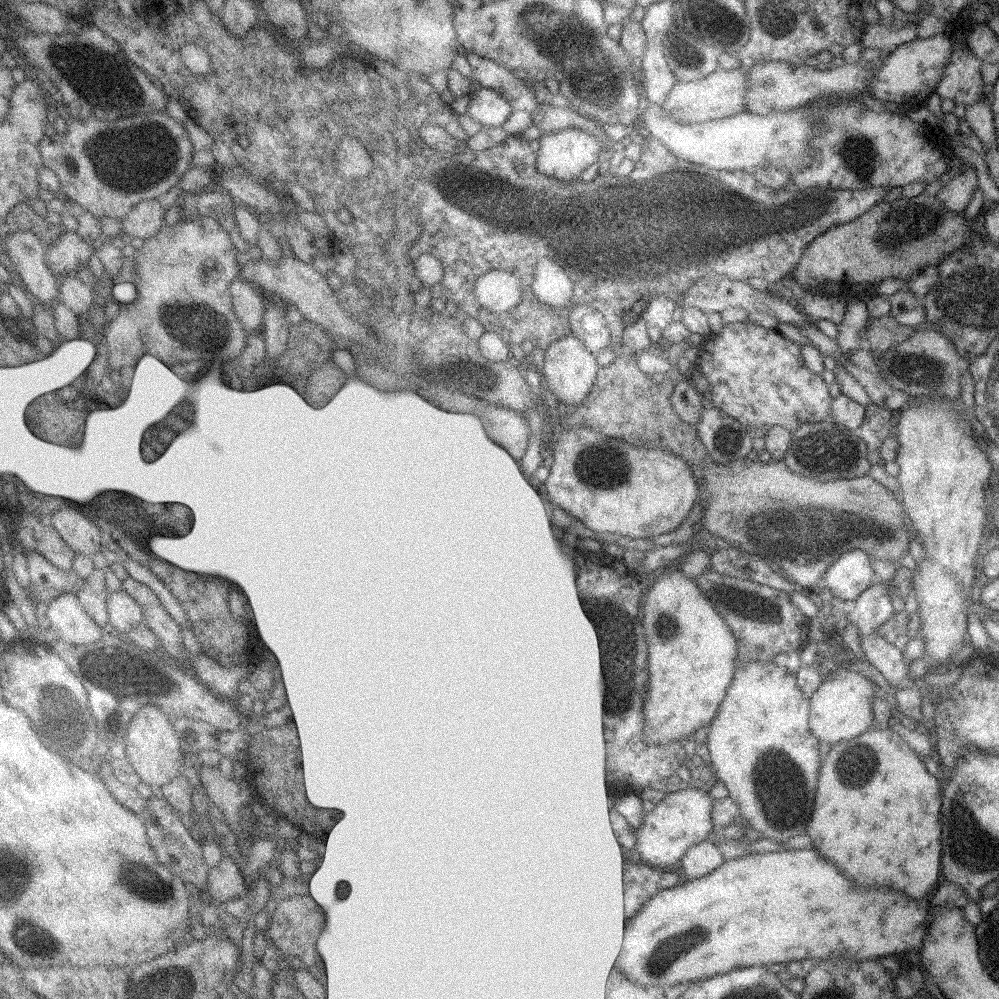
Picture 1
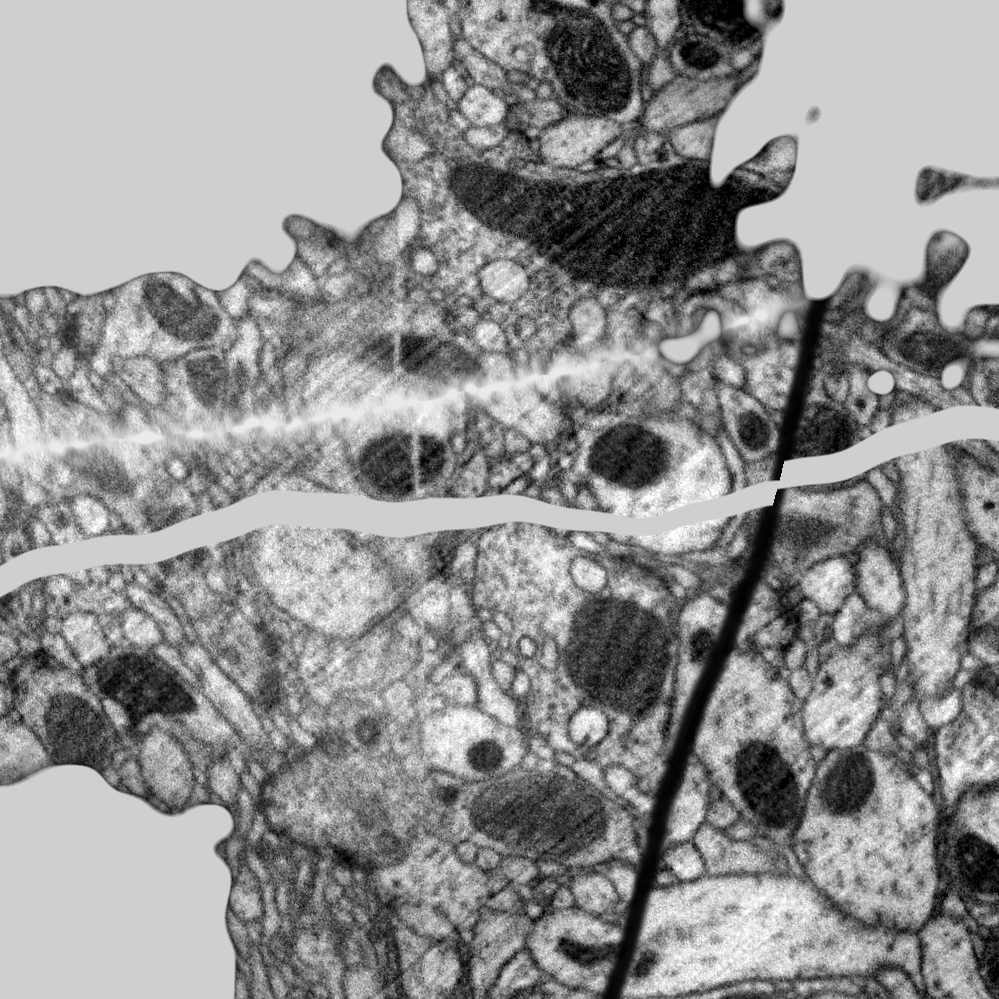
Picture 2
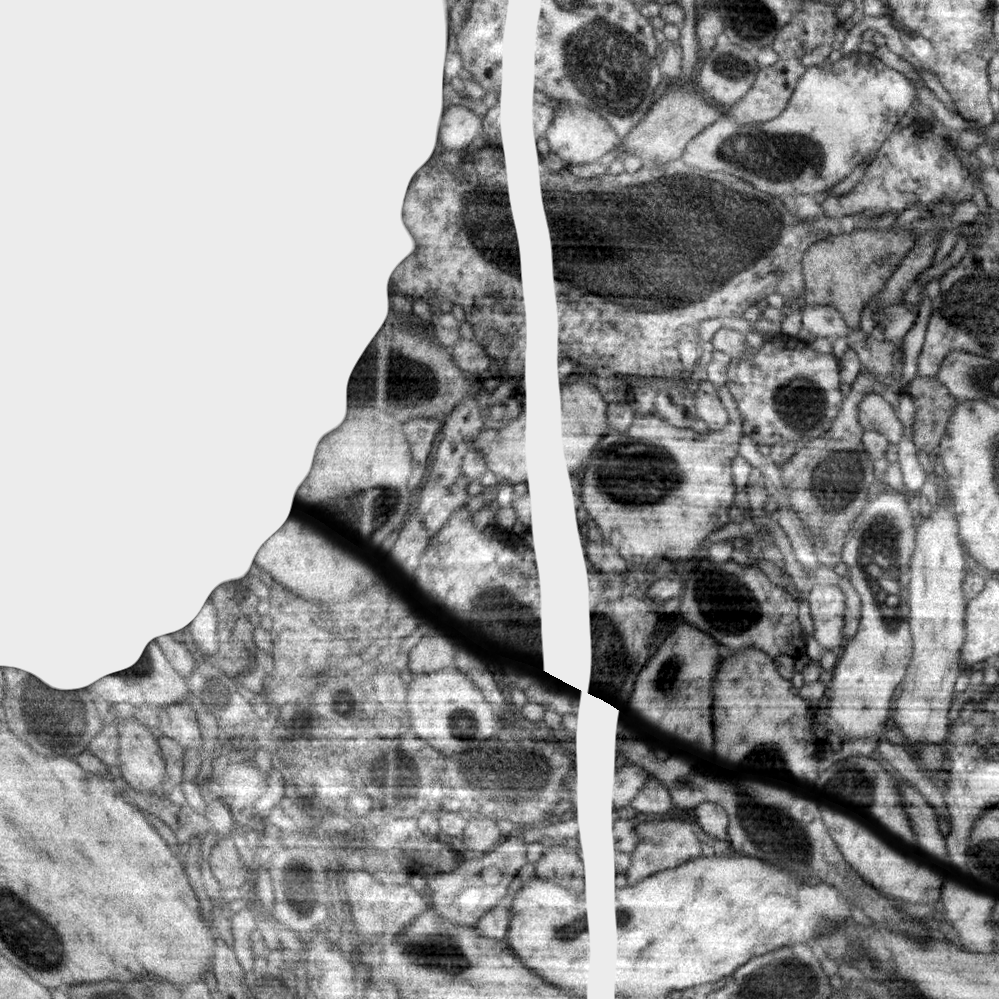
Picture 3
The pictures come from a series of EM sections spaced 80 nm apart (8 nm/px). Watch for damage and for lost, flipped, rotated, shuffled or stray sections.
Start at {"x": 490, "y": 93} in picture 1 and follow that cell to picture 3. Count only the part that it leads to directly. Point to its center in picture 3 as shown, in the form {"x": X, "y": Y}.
{"x": 458, "y": 128}

